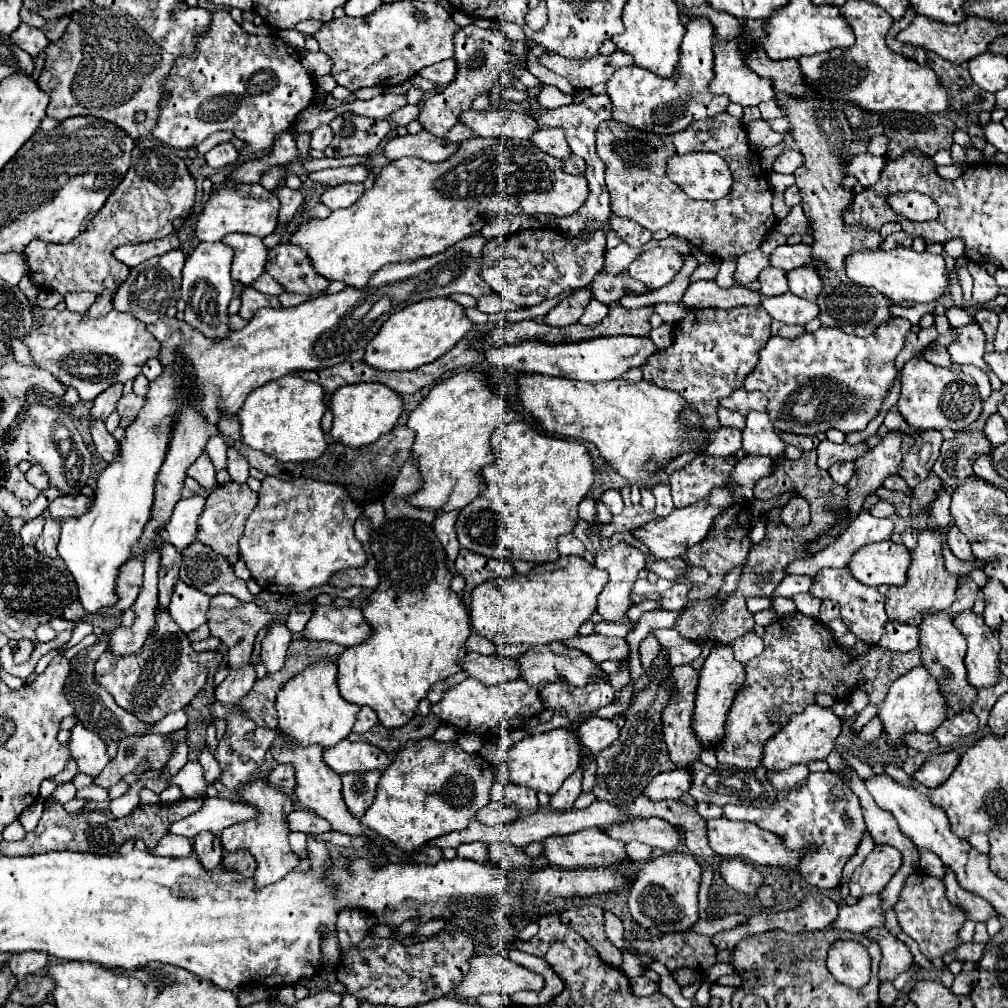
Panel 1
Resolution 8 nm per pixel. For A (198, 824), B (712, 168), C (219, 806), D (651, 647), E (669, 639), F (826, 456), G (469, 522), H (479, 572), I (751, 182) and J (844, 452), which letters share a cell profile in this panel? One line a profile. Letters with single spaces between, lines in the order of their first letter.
A C
B
D
E
F J
G
H
I

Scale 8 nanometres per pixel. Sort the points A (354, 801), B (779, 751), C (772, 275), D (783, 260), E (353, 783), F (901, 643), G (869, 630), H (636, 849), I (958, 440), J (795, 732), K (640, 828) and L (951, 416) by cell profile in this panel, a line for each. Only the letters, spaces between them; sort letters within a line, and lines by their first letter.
A E
B J
C
D
F
G
H
I
K
L

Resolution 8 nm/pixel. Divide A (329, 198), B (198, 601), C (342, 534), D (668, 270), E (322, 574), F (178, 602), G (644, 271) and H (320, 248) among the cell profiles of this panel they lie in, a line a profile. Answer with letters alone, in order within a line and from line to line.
A
B F
C E
D G
H

